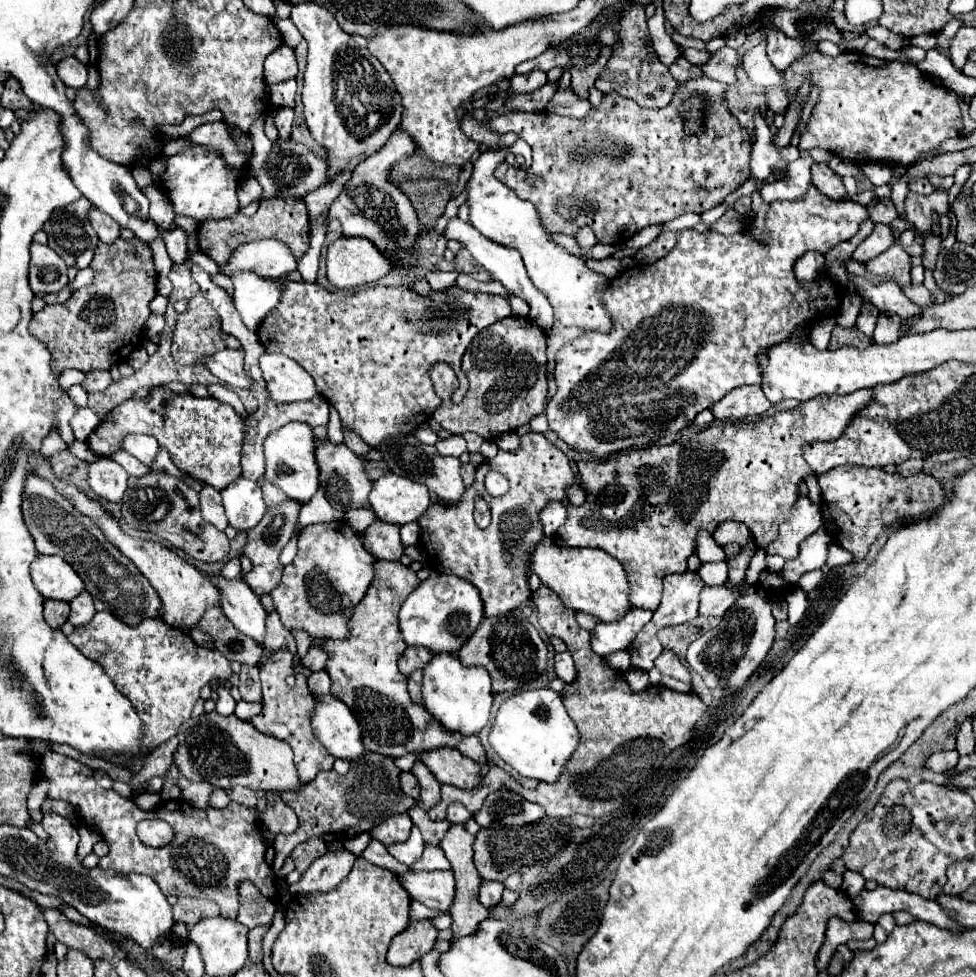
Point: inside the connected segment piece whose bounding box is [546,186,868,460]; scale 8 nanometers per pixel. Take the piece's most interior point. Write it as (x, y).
(687, 328)

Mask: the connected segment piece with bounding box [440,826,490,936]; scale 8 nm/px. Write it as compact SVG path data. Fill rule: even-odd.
M450 826L446 836L440 842L440 848L444 850L448 862L452 864L452 872L454 872L454 880L456 880L456 898L450 908L450 916L454 920L452 922L454 936L468 936L470 932L474 932L474 928L478 928L478 924L482 920L486 920L490 916L490 912L476 900L482 878L478 876L478 870L472 864L472 844L474 844L474 836L468 834L464 826Z

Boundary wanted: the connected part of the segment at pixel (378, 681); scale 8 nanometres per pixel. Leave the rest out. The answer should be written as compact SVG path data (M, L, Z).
M376 562L374 566L374 580L366 592L366 596L362 598L362 602L354 608L354 616L350 618L350 638L348 640L334 640L328 642L324 648L328 652L328 668L326 672L330 674L332 680L332 694L342 700L352 712L354 716L358 716L358 722L362 724L362 736L364 736L364 744L366 750L370 752L378 752L382 756L404 756L408 752L426 752L426 750L436 750L436 748L456 748L460 750L464 756L476 760L478 764L486 762L486 752L478 740L478 736L458 736L452 732L442 732L442 728L438 728L438 724L434 724L432 716L420 706L414 704L408 696L406 690L406 678L400 674L398 670L398 660L406 650L406 644L402 644L402 636L398 632L398 610L404 604L404 600L418 588L420 580L416 576L416 572L412 568L406 568L400 562Z

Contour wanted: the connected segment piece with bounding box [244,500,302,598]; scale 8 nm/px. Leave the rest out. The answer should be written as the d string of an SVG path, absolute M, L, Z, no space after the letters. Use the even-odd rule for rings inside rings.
M286 500L278 508L268 510L264 514L264 518L260 520L260 524L248 532L248 544L244 548L244 554L250 558L252 570L244 576L244 582L254 590L254 594L258 598L262 598L264 594L270 594L280 584L280 576L284 570L284 566L280 564L280 552L288 544L288 540L294 532L300 506L302 504L294 504L294 500Z

